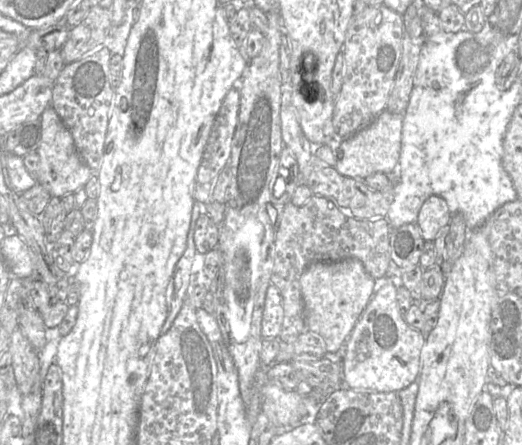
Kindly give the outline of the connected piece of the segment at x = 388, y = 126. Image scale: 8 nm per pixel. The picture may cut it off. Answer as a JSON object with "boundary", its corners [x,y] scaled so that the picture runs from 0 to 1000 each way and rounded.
{"boundary":[[[734,249],[707,283],[642,326],[642,380],[657,396],[699,404],[730,387],[749,393],[759,387],[768,337],[772,258]]]}

